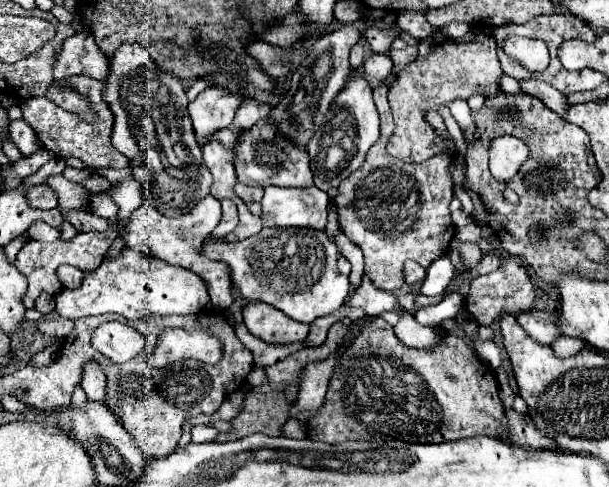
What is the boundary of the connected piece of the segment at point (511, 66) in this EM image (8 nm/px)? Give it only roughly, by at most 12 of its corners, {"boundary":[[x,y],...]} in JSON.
{"boundary":[[500,47],[502,69],[506,75],[526,81],[532,77],[526,69],[510,59]]}

